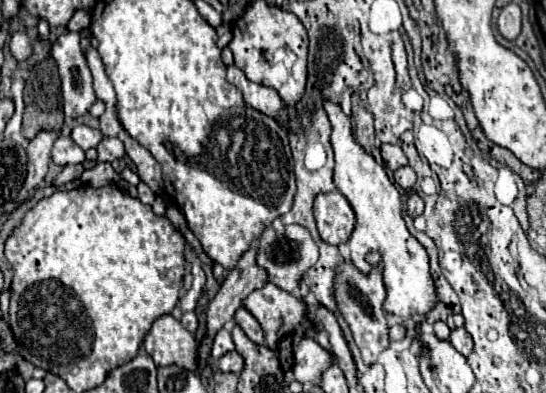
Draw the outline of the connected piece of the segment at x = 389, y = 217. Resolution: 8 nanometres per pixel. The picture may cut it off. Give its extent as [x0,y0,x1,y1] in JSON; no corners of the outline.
[324,99,434,337]

